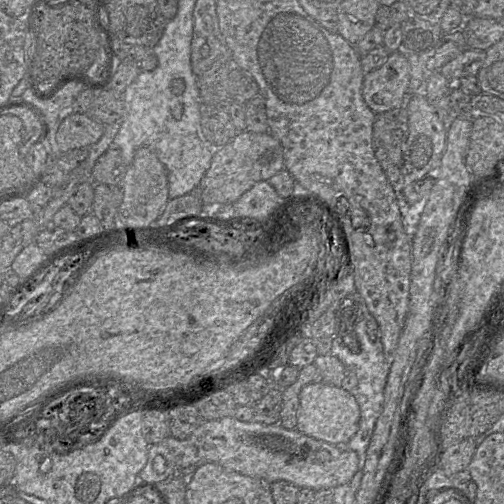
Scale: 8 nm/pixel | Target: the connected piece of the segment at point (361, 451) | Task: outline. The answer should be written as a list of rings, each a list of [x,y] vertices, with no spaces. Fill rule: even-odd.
[[[357,291],[341,300],[341,308],[344,309],[353,303],[356,303],[359,307],[357,313],[354,313],[354,310],[351,308],[353,314],[357,315],[357,318],[353,325],[351,320],[348,320],[344,328],[352,328],[349,338],[353,336],[354,339],[357,339],[358,344],[353,344],[352,341],[348,342],[348,347],[355,352],[355,357],[350,355],[343,346],[339,347],[339,336],[336,331],[335,334],[331,336],[333,341],[330,354],[337,357],[345,366],[345,377],[341,387],[354,396],[360,408],[358,430],[346,443],[347,447],[355,451],[359,457],[358,471],[348,483],[353,491],[357,491],[363,476],[366,451],[374,431],[375,423],[382,411],[384,389],[390,371],[390,357],[383,351],[383,346],[380,341],[373,342],[370,340],[367,334],[367,320],[374,317],[370,313],[365,300]]]

